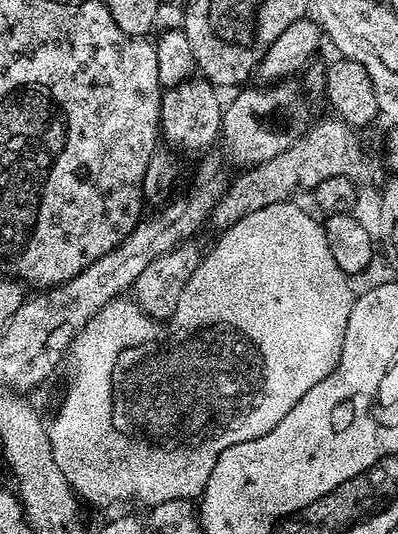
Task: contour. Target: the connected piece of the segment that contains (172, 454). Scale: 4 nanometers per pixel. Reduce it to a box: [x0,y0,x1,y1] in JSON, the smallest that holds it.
[49,200,355,505]

